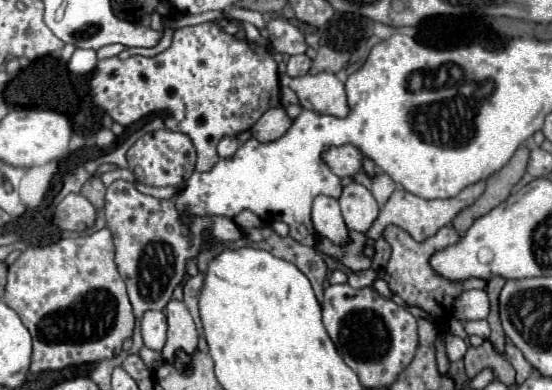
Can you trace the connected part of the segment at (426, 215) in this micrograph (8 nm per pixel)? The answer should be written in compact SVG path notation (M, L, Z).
M479 181L479 183L473 183L473 185L465 187L459 195L455 195L455 197L451 197L451 199L433 199L433 201L427 201L427 199L421 199L421 197L417 197L417 195L413 195L413 193L409 193L409 191L405 191L405 189L397 189L397 191L393 191L393 195L389 197L389 201L381 207L379 217L375 219L375 223L373 223L371 229L367 231L367 237L369 237L369 239L379 239L379 237L383 235L383 231L385 231L387 225L397 225L397 227L405 229L415 241L421 243L421 241L425 241L425 239L429 239L431 235L435 235L443 225L449 225L449 223L453 221L453 217L455 217L461 209L469 207L471 203L475 203L475 201L483 195L483 191L485 191L485 183Z

